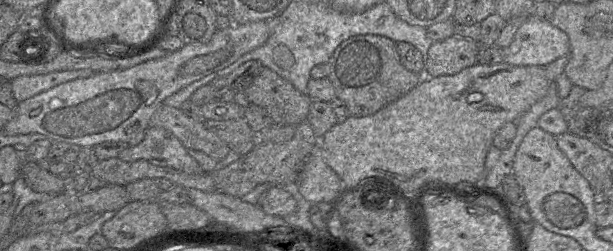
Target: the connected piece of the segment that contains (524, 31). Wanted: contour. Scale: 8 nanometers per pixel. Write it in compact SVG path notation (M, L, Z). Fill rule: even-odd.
M528 17L505 49L504 63L513 66L545 67L556 59L569 56L568 35L546 19Z

